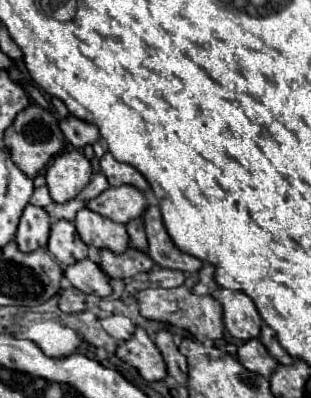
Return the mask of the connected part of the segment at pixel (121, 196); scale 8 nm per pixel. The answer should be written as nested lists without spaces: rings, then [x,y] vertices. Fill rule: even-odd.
[[[117,186],[117,188],[109,188],[109,190],[101,192],[97,198],[89,200],[85,204],[85,208],[89,208],[113,222],[127,224],[143,214],[143,210],[147,208],[147,200],[141,194],[141,190],[137,190],[133,186]]]

